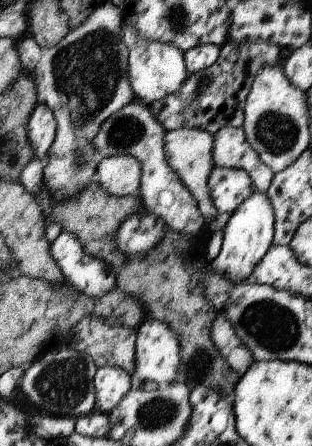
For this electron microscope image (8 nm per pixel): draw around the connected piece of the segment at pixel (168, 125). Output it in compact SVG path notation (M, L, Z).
M229 40L220 48L221 55L217 63L206 71L189 75L179 91L149 105L166 131L184 127L215 134L224 127L238 128L244 124L248 91L264 67L278 64L281 48L262 41L235 43Z

